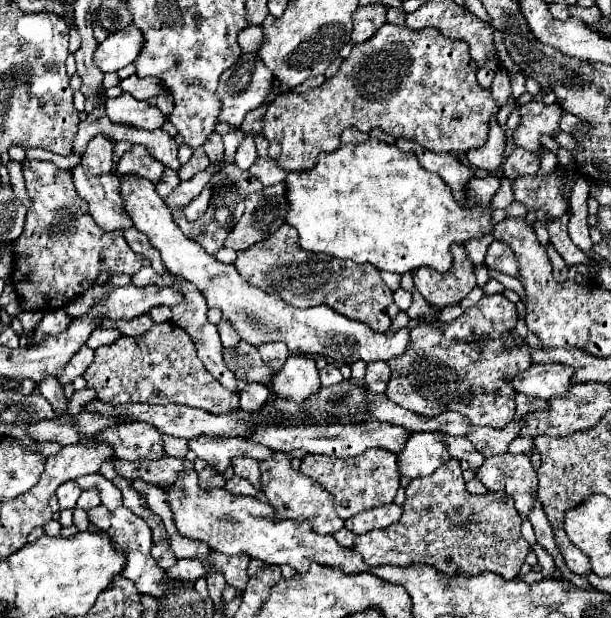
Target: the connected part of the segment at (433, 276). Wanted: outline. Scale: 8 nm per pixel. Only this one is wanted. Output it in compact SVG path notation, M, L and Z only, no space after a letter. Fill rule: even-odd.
M455 245L453 257L453 267L447 273L437 273L429 267L415 269L415 287L429 303L447 307L459 303L471 289L477 287L473 263L469 261L465 247Z

